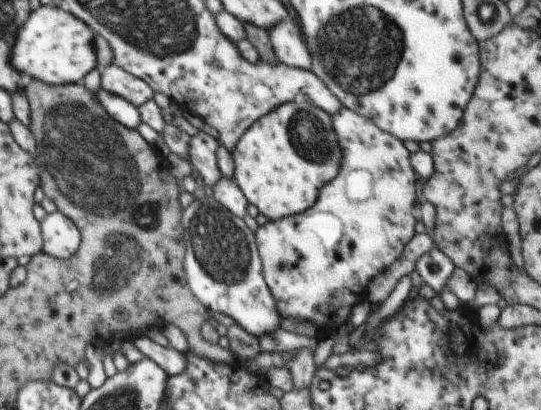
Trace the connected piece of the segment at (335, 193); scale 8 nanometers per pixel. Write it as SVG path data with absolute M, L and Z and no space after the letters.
M344 107L338 114L331 115L333 127L341 144L343 152L343 161L341 162L341 171L334 180L325 184L321 188L318 200L309 209L297 215L292 215L284 219L268 221L263 226L259 226L255 232L256 244L263 266L263 277L276 299L277 311L282 319L296 319L302 323L312 323L316 325L321 334L327 333L326 336L334 333L340 325L348 324L349 316L354 305L368 300L367 290L371 280L378 274L384 272L399 256L402 254L404 247L412 237L416 218L412 215L412 208L415 205L416 176L411 165L411 153L408 152L403 141L390 133L384 132L378 125L375 125L366 117L360 116L357 112Z

